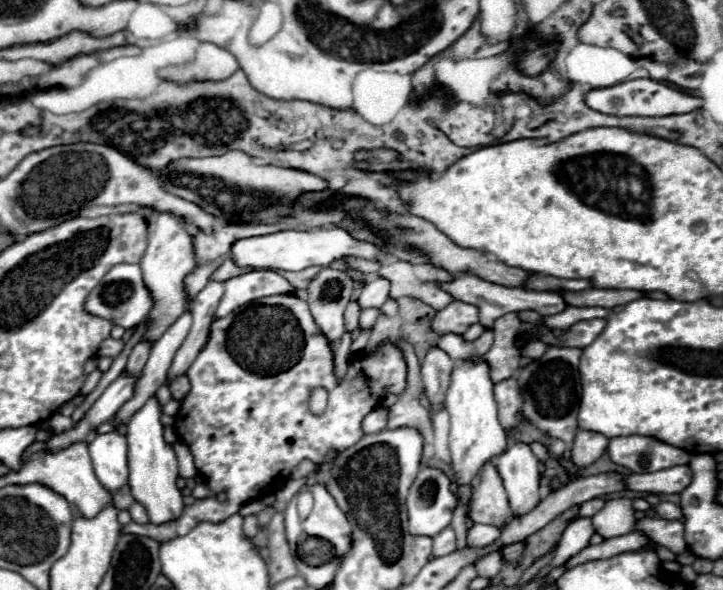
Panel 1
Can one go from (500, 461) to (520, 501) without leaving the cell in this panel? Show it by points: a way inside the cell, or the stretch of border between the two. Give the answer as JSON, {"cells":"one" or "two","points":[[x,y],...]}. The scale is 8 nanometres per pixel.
{"cells":"one","points":[[511,481]]}

